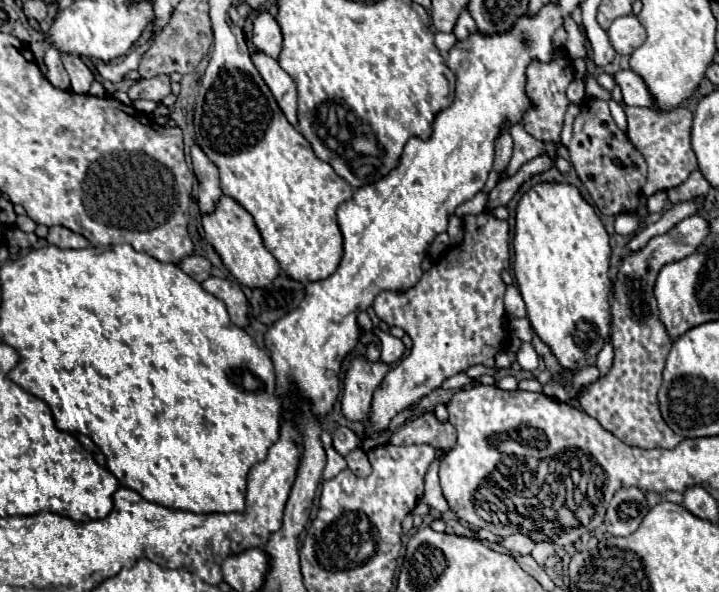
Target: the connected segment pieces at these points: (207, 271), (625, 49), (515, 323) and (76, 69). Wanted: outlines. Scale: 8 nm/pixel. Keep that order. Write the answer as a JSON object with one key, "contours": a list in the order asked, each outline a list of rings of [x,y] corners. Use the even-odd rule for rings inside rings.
{"contours":[[[[185,256],[181,262],[179,262],[179,268],[185,272],[185,274],[189,274],[191,278],[195,278],[195,280],[199,280],[199,282],[203,282],[203,280],[207,280],[209,276],[211,276],[211,264],[209,264],[209,260],[207,258],[203,258],[203,256]]],[[[621,16],[607,30],[609,42],[617,54],[631,54],[645,42],[645,28],[637,20],[637,16]]],[[[515,318],[509,322],[509,330],[519,336],[523,342],[531,342],[533,338],[533,330],[531,330],[531,324],[527,318]]],[[[63,54],[61,60],[63,60],[65,70],[69,72],[69,78],[71,78],[71,84],[73,84],[73,92],[87,94],[91,82],[95,80],[95,74],[91,72],[91,68],[89,68],[89,66],[79,58],[79,56]]]]}

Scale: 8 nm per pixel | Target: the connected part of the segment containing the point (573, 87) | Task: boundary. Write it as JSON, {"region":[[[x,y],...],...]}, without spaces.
{"region":[[[573,80],[571,84],[569,84],[569,88],[567,88],[567,98],[571,100],[571,102],[575,102],[575,104],[581,104],[583,102],[583,98],[585,98],[585,84],[583,84],[583,80]]]}

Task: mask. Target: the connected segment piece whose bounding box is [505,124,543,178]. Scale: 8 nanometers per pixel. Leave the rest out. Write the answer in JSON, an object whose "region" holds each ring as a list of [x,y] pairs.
{"region":[[[521,124],[511,126],[509,134],[513,138],[513,158],[511,158],[511,162],[509,162],[507,170],[505,170],[507,178],[511,178],[525,162],[533,160],[543,150],[543,142],[535,140],[533,136],[529,136]]]}

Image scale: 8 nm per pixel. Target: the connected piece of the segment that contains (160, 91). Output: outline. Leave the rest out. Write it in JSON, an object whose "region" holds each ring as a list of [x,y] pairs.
{"region":[[[159,74],[153,78],[141,78],[139,82],[135,82],[129,90],[127,90],[131,100],[137,98],[145,98],[145,100],[153,100],[153,102],[161,102],[165,96],[171,94],[171,82],[167,74]]]}

